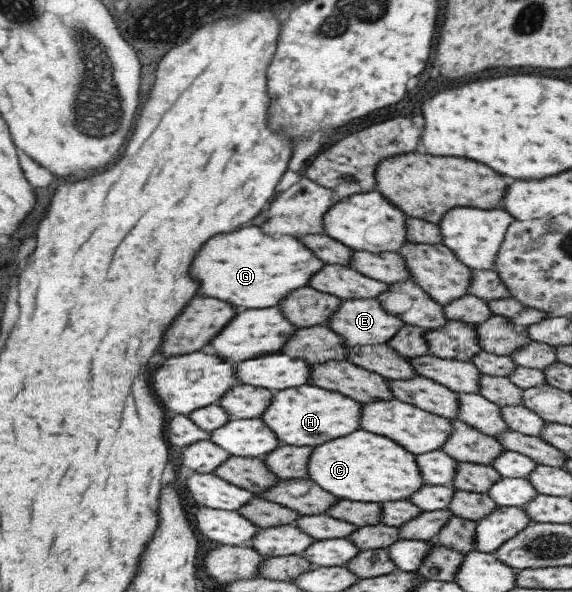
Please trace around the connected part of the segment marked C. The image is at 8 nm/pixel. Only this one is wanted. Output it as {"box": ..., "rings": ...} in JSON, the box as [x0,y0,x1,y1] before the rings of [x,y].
{"box":[308,429,422,502],"rings":[[[358,429],[336,440],[316,446],[308,458],[308,478],[326,492],[358,502],[402,500],[422,485],[414,455],[385,436]]]}

